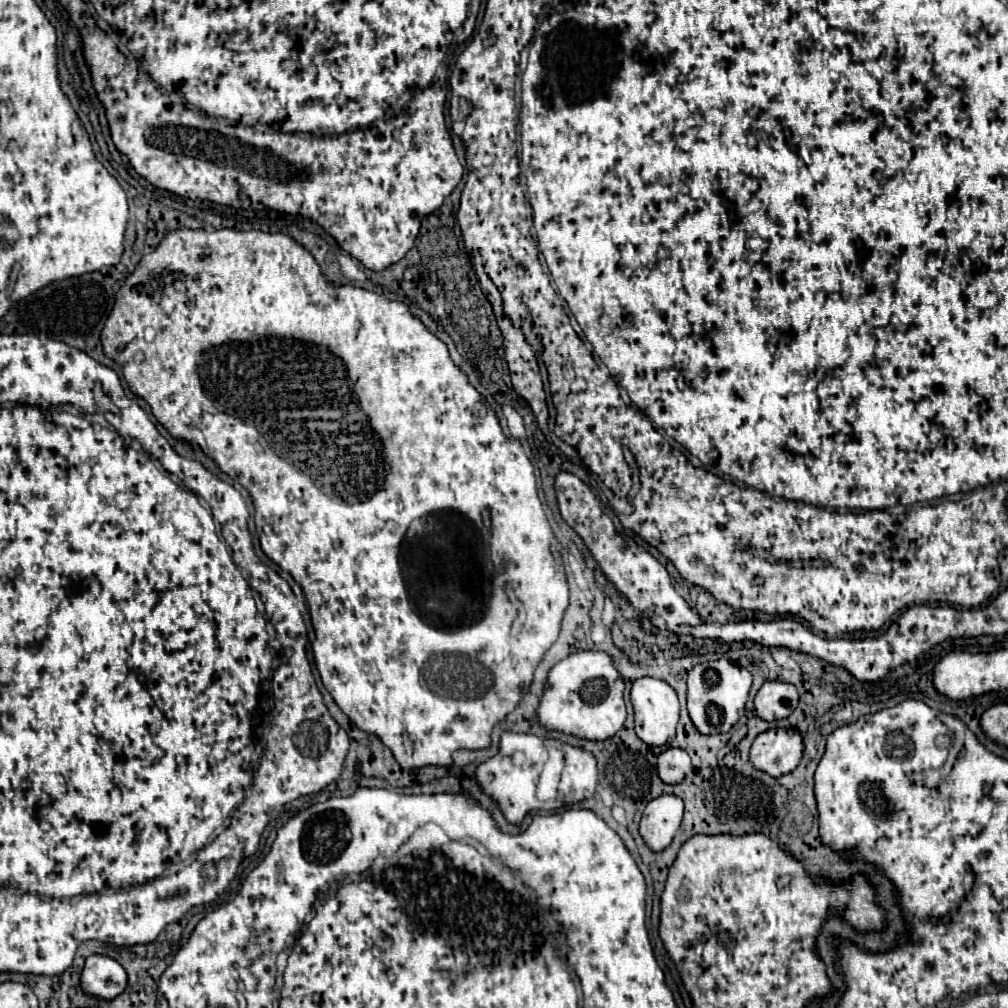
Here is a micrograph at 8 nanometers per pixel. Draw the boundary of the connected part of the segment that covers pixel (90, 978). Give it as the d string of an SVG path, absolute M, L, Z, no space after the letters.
M90 955L84 963L84 971L80 977L80 987L86 995L94 995L98 999L114 999L126 989L126 971L124 967L108 955Z

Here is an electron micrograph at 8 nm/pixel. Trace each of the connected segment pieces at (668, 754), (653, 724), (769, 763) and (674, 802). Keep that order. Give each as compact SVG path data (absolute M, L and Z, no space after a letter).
M670 747L658 757L658 775L664 783L676 785L690 771L690 757L686 751Z
M652 677L636 679L632 683L630 701L632 701L632 709L634 709L634 731L646 745L660 747L676 737L680 705L678 705L676 691L668 683L664 683L660 679L652 679Z
M770 729L754 739L750 763L754 769L764 771L770 777L782 777L798 767L802 749L802 735L796 729Z
M660 795L646 805L640 821L640 837L652 851L658 853L672 843L682 821L682 811L684 803L676 795Z

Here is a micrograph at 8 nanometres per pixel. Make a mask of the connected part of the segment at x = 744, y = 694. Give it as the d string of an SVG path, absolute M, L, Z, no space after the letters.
M718 659L696 665L688 675L688 713L694 727L702 735L728 733L746 705L750 685L752 685L750 671L734 661Z

